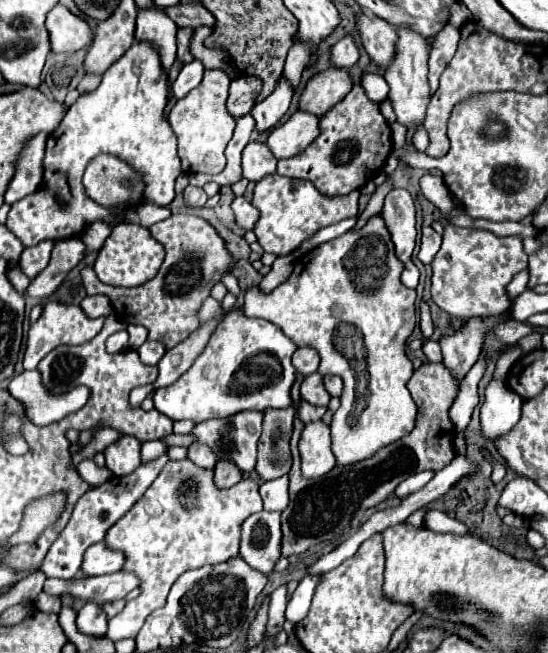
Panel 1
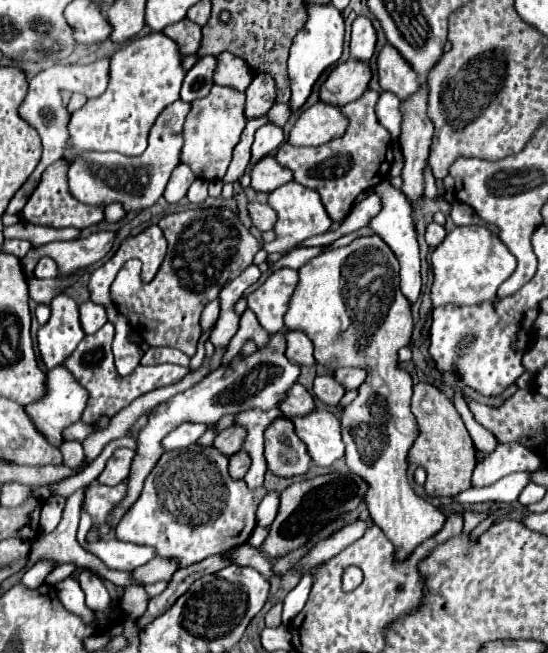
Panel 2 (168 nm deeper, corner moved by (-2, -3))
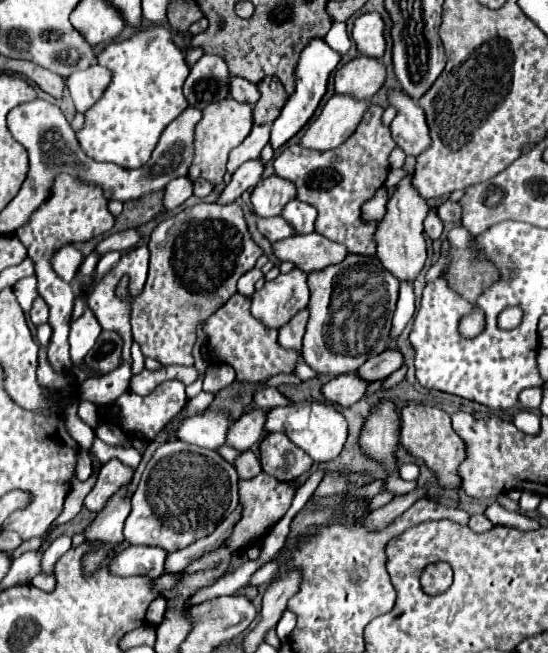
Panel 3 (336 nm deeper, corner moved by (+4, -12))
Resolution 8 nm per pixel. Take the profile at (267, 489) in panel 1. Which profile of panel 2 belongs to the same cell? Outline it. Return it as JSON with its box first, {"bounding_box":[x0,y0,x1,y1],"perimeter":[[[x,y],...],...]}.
{"bounding_box":[258,491,280,525],"perimeter":[[[270,491],[264,501],[258,505],[258,525],[270,525],[278,513],[278,505],[280,505],[280,493],[278,491]]]}

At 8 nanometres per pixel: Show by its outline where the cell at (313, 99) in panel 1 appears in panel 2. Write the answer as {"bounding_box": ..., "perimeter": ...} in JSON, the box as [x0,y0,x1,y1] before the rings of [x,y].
{"bounding_box":[320,59,372,107],"perimeter":[[[348,59],[330,71],[328,79],[320,87],[320,101],[340,107],[348,105],[368,89],[370,79],[372,71],[368,63]]]}

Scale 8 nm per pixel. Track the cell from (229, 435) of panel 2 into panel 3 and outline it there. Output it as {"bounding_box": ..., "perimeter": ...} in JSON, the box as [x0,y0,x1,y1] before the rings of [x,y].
{"bounding_box":[228,408,266,452],"perimeter":[[[254,408],[252,412],[246,412],[240,420],[236,420],[230,428],[228,434],[228,444],[234,446],[236,450],[244,452],[250,450],[254,442],[258,442],[264,434],[264,422],[266,422],[266,412],[262,408]]]}

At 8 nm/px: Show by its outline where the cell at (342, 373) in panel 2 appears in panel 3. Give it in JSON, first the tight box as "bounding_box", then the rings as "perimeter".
{"bounding_box":[358,350,404,382],"perimeter":[[[386,350],[386,352],[382,352],[378,356],[372,356],[370,360],[366,360],[360,366],[358,376],[362,376],[368,382],[384,380],[392,372],[396,372],[398,368],[402,368],[402,364],[404,364],[404,356],[398,350]]]}

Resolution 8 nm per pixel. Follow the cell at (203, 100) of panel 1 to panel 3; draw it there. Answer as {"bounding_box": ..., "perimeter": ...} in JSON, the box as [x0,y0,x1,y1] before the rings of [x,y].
{"bounding_box":[188,98,252,184],"perimeter":[[[226,98],[222,102],[214,102],[202,110],[202,120],[196,126],[196,156],[190,166],[188,178],[206,178],[212,184],[222,184],[226,174],[226,162],[232,148],[242,144],[242,140],[250,134],[252,122],[252,106],[236,102],[234,98]]]}

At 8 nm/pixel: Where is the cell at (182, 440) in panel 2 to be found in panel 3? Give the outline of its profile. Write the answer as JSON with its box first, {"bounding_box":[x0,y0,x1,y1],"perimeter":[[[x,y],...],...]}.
{"bounding_box":[178,410,230,450],"perimeter":[[[206,410],[204,414],[186,418],[178,428],[178,438],[200,448],[218,450],[226,444],[226,434],[230,428],[228,410]]]}

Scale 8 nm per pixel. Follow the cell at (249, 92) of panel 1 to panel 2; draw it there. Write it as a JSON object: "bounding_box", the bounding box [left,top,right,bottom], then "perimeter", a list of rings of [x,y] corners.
{"bounding_box":[244,73,276,119],"perimeter":[[[258,73],[248,85],[248,91],[244,93],[246,93],[246,105],[244,105],[246,119],[262,117],[268,113],[268,109],[274,105],[276,99],[274,79],[268,73]]]}

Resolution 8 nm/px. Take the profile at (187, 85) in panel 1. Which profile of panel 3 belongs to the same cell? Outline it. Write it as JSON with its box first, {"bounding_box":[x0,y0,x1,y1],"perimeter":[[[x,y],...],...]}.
{"bounding_box":[184,54,230,108],"perimeter":[[[204,54],[190,70],[184,84],[184,96],[190,106],[206,108],[230,94],[228,64],[218,54]]]}

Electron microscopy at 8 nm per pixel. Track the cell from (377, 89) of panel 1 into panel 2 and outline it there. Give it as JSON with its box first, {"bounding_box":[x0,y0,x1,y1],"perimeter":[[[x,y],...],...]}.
{"bounding_box":[376,91,400,141],"perimeter":[[[386,91],[380,93],[380,99],[376,103],[376,115],[378,115],[378,121],[390,131],[394,141],[400,135],[400,109],[398,107],[400,107],[398,97],[394,97],[392,93],[386,93]]]}

